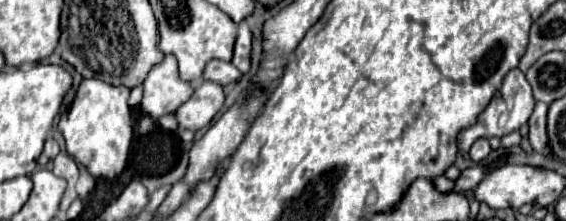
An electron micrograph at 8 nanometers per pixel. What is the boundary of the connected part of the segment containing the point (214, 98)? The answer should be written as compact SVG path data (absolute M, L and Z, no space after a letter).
M203 81L195 87L191 99L177 109L177 121L181 129L199 131L211 123L215 113L223 107L225 93L221 85Z

